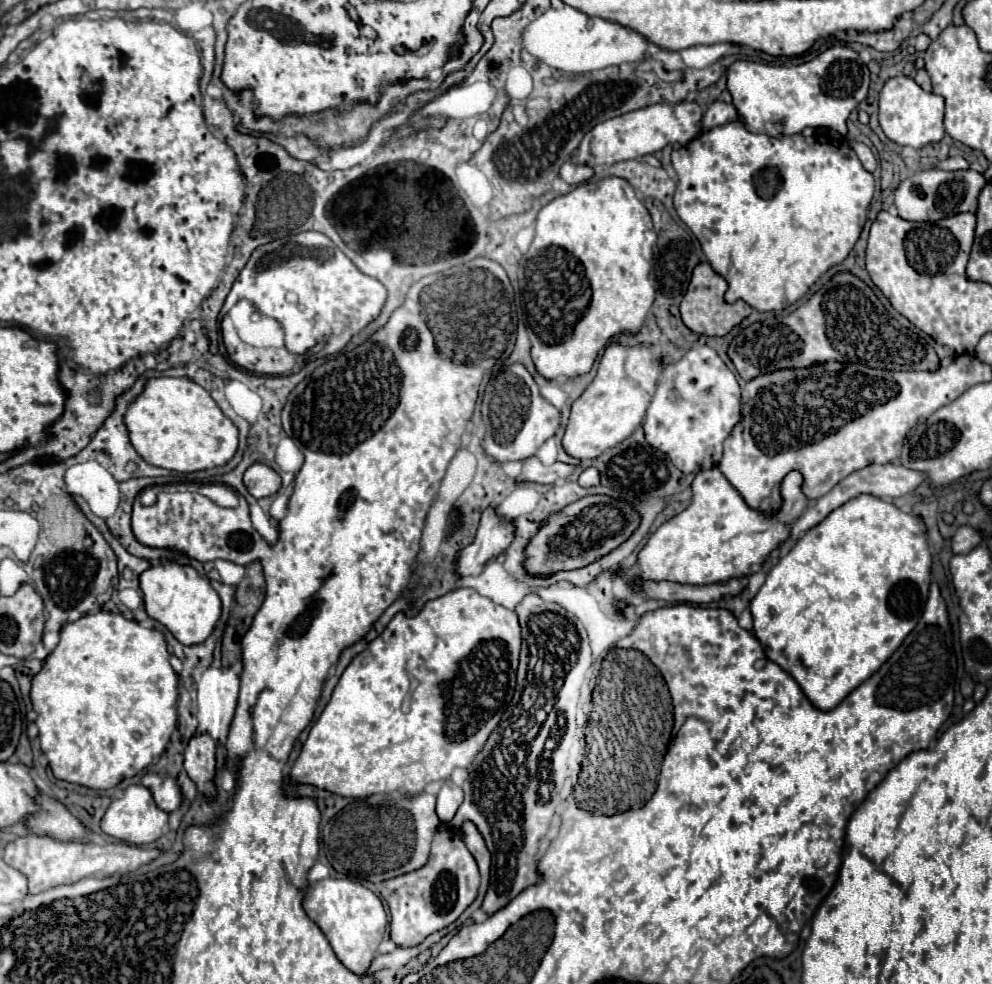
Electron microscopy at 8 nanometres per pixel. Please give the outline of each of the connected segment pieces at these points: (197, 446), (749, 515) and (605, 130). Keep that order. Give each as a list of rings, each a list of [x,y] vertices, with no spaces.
[[[151,378],[143,394],[125,414],[129,438],[137,454],[175,472],[199,472],[225,466],[239,446],[237,426],[221,412],[211,394],[189,378]]]
[[[711,468],[711,470],[701,470],[695,480],[693,480],[693,502],[687,510],[683,510],[681,514],[677,514],[675,518],[667,520],[645,544],[645,548],[639,552],[637,556],[637,580],[631,586],[631,592],[641,590],[639,582],[679,582],[679,584],[709,584],[709,582],[725,582],[729,578],[739,578],[745,574],[755,574],[763,568],[765,558],[769,556],[769,552],[777,546],[783,544],[789,536],[789,528],[793,524],[793,520],[799,518],[799,514],[807,508],[809,500],[803,496],[801,492],[801,474],[787,474],[787,478],[781,484],[781,496],[783,496],[783,506],[779,510],[779,514],[775,514],[773,518],[767,518],[763,512],[751,510],[743,498],[739,496],[739,492],[727,482],[727,478],[719,472],[719,468]]]
[[[677,102],[677,104],[651,104],[647,108],[611,118],[595,126],[591,132],[585,134],[579,150],[573,156],[577,164],[615,164],[623,160],[635,160],[647,154],[655,154],[663,150],[667,144],[681,144],[685,146],[693,138],[703,132],[703,108],[697,102]]]

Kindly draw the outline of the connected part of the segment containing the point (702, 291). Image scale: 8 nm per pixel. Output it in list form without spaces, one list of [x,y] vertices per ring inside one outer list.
[[[701,262],[693,270],[693,278],[691,278],[687,294],[683,296],[683,302],[681,302],[683,324],[689,330],[693,330],[697,334],[705,334],[705,336],[725,336],[725,334],[729,334],[735,326],[739,326],[751,314],[751,306],[747,306],[745,302],[727,304],[723,300],[725,292],[727,292],[727,282],[719,274],[715,274],[713,268],[707,262]]]

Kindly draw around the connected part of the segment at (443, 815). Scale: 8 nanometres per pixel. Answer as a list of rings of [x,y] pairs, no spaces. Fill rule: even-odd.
[[[453,786],[453,788],[441,788],[437,794],[437,816],[441,822],[451,822],[463,802],[463,792]]]

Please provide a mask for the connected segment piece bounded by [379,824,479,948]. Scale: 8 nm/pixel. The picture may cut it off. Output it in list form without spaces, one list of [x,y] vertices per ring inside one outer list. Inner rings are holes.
[[[441,826],[431,844],[429,862],[413,872],[391,878],[379,886],[379,894],[383,896],[389,908],[389,928],[391,940],[397,946],[417,946],[429,934],[447,928],[453,924],[463,910],[477,898],[479,890],[479,868],[473,854],[467,850],[463,836],[459,830],[449,830],[449,826]]]

